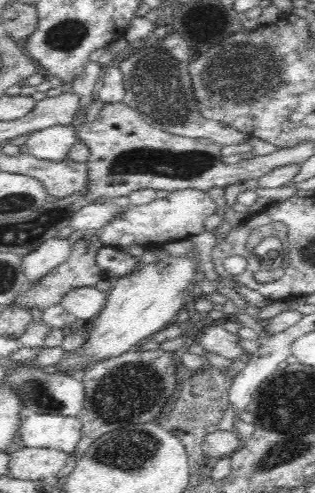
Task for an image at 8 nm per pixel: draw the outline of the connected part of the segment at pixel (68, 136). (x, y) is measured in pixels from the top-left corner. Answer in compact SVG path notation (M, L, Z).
M77 123L54 125L29 136L27 153L43 162L68 162L68 153L78 142Z

